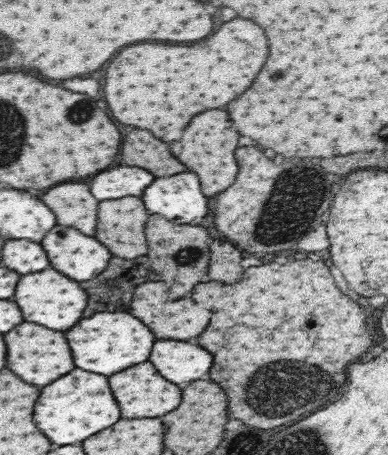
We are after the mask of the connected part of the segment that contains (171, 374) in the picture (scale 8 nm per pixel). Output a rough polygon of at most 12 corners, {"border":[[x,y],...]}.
{"border":[[156,341],[150,363],[180,385],[208,379],[212,355],[188,341]]}

